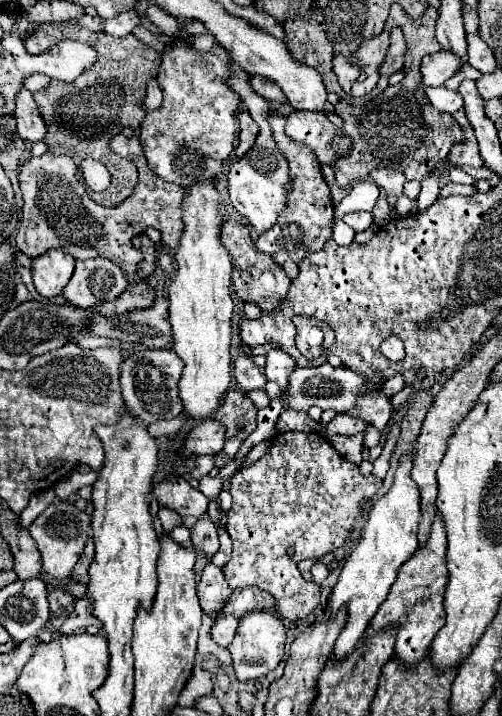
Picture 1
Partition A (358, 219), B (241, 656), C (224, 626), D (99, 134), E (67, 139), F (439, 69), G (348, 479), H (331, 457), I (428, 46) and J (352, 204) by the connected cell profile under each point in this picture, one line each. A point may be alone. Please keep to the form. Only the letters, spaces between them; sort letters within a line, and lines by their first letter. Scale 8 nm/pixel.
A
B
C
D E
F
G H
I
J

